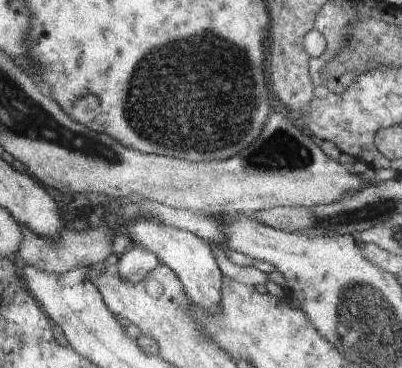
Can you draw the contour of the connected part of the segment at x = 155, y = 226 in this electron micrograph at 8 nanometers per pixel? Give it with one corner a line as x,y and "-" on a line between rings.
139,216
131,220
127,229
137,246
157,256
158,260
168,265
179,276
191,301
207,308
214,315
220,310
223,273
212,254
211,244
192,233
175,229
151,216

